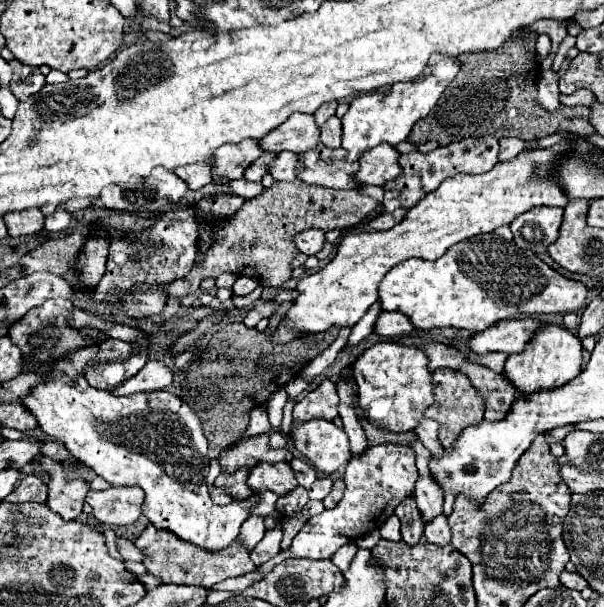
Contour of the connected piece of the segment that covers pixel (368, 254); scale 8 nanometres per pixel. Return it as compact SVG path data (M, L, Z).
M561 141L549 149L519 153L511 161L497 163L483 175L449 177L435 191L427 193L415 209L407 211L395 229L347 235L339 243L337 255L323 269L297 283L297 297L283 315L271 341L289 343L303 335L329 331L331 327L353 327L377 301L379 281L397 263L411 257L435 261L451 245L481 233L493 233L533 207L565 207L569 199L555 177L555 165L571 151L573 147Z

